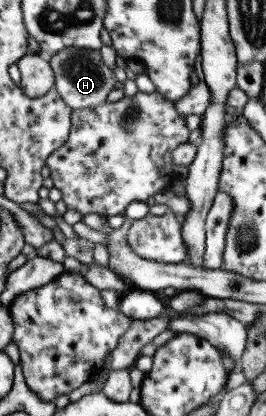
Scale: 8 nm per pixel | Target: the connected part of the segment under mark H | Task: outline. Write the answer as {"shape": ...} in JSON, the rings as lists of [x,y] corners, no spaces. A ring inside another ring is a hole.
{"shape":[[[64,47],[58,53],[49,56],[48,60],[48,65],[53,71],[53,88],[71,110],[102,104],[106,94],[114,88],[116,79],[113,73],[110,73],[110,69],[102,63],[98,49],[90,51],[82,47]]]}

